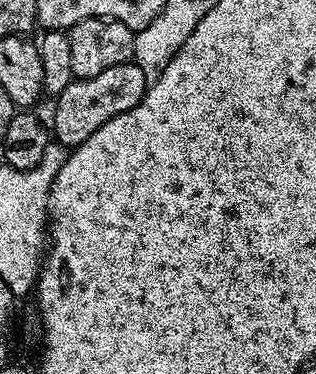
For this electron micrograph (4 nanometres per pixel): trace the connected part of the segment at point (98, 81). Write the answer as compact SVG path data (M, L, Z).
M133 60L124 64L116 64L112 68L104 68L104 72L96 72L91 78L75 78L54 99L54 126L52 122L52 138L59 146L73 148L84 144L96 128L104 128L108 120L136 108L146 94L147 88L144 71Z

